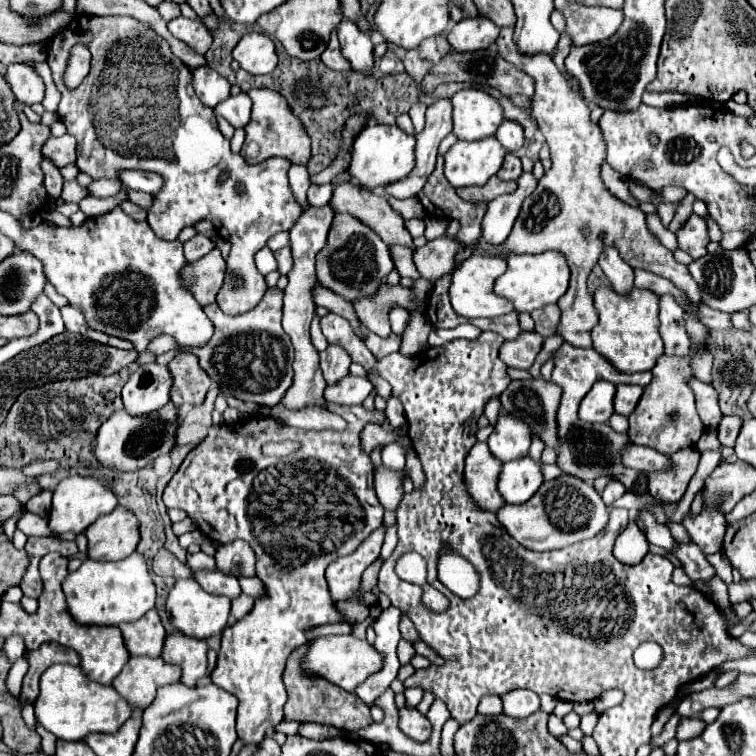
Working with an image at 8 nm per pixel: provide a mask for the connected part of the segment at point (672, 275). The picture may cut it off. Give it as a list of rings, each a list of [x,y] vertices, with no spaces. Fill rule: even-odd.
[[[514,26],[502,28],[496,40],[496,48],[502,58],[510,64],[518,66],[522,72],[534,78],[534,96],[530,104],[530,116],[536,120],[540,132],[546,136],[546,144],[550,146],[552,168],[540,178],[538,188],[530,194],[516,218],[512,234],[502,246],[492,246],[480,242],[478,248],[488,248],[494,256],[500,254],[540,254],[546,250],[560,250],[568,266],[572,270],[570,288],[558,300],[562,310],[562,318],[556,334],[562,336],[564,342],[576,348],[592,346],[590,330],[598,322],[598,314],[594,308],[594,298],[588,292],[586,280],[598,262],[598,256],[604,248],[616,246],[622,258],[632,268],[646,268],[658,276],[668,278],[678,290],[684,292],[690,306],[702,302],[700,288],[688,272],[688,266],[674,260],[674,254],[660,244],[660,240],[648,230],[646,214],[640,208],[632,208],[610,194],[604,186],[600,170],[606,162],[606,146],[602,138],[602,130],[596,122],[590,120],[590,108],[580,92],[572,90],[564,72],[552,62],[550,54],[520,54],[518,46],[512,40]]]

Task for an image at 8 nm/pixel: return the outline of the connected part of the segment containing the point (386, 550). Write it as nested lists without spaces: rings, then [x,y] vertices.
[[[390,526],[390,528],[386,530],[386,540],[384,540],[382,554],[380,554],[380,558],[382,558],[382,560],[386,560],[386,558],[388,558],[388,556],[394,552],[396,542],[398,542],[398,536],[396,536],[396,526]]]

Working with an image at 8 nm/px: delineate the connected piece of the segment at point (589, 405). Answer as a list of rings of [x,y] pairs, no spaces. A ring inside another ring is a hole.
[[[598,380],[592,390],[584,396],[580,404],[580,420],[584,422],[608,422],[608,418],[614,414],[614,392],[616,386],[606,380]]]

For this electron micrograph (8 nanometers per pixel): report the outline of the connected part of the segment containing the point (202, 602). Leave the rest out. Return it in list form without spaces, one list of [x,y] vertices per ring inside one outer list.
[[[178,580],[168,594],[166,608],[170,614],[170,622],[180,632],[200,638],[200,640],[206,640],[212,634],[222,632],[226,628],[228,616],[230,616],[230,600],[224,596],[216,596],[216,594],[208,594],[206,590],[200,590],[200,584],[196,580]]]

